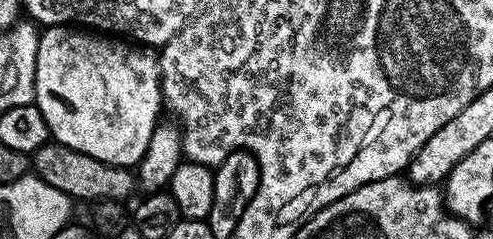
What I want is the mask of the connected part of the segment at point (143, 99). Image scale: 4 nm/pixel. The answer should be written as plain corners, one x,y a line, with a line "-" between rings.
74,25
49,26
40,33
39,47
37,48
37,68
35,69
35,100
40,112
45,116
47,127
51,129
51,138
62,146
73,148
77,152
85,152
85,156
93,156
97,160
107,162
111,166
138,167
145,156
145,148
149,148
149,136
153,136
155,127
160,121
163,93
159,87
159,59
154,49
142,44
132,44
119,36
104,36
99,32
88,32

